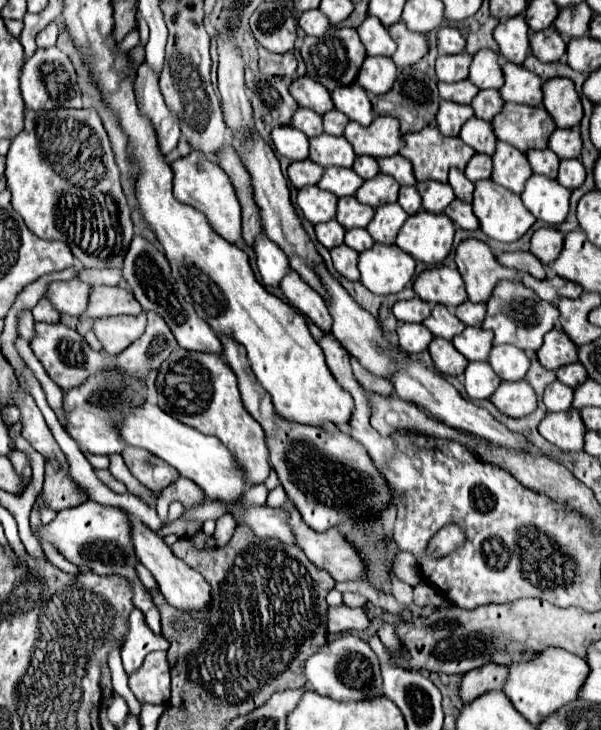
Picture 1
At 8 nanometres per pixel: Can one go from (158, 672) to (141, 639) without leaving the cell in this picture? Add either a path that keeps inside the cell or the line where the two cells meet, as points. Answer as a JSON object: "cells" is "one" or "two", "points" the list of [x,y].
{"cells":"two","points":[[128,675],[138,670],[151,653],[167,651]]}

